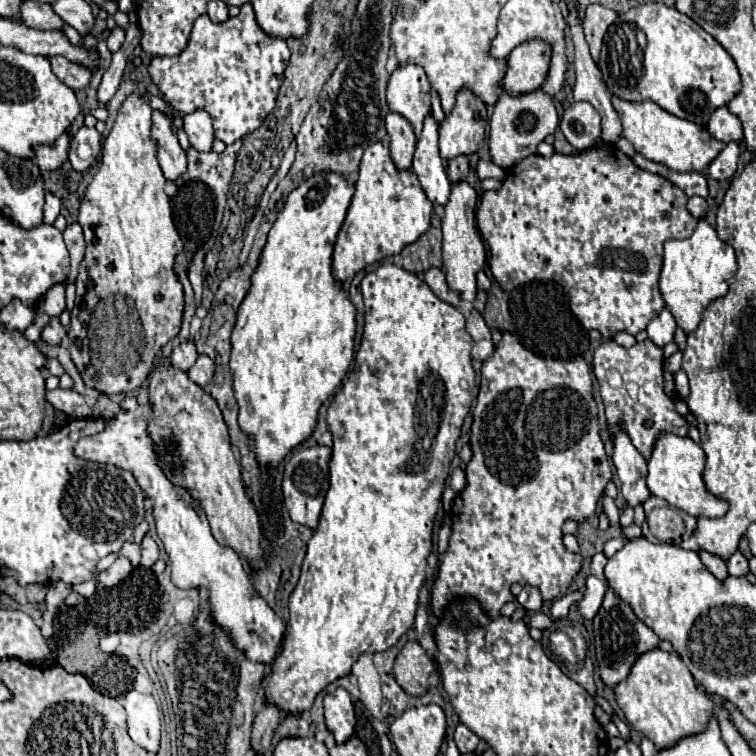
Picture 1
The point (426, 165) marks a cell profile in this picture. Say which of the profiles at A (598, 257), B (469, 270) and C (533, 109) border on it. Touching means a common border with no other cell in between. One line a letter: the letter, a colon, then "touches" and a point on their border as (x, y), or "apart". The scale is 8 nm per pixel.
A: apart
B: touches (448, 197)
C: apart

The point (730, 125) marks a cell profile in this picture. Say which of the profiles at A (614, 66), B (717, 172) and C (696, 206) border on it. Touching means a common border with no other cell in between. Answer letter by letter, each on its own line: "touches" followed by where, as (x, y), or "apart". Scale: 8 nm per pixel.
A: touches (714, 111)
B: touches (734, 141)
C: apart

